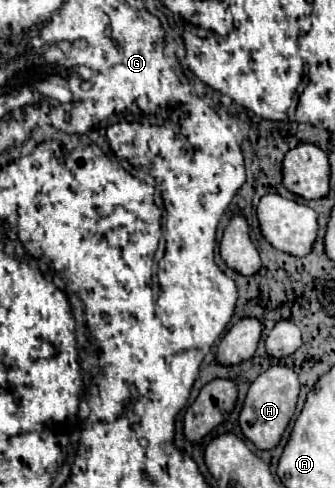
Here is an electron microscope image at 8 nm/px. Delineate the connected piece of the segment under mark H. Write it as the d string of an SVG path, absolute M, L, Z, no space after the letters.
M271 366L267 372L259 374L255 382L251 384L245 404L241 408L241 414L239 414L239 426L243 434L259 450L273 450L281 442L281 436L295 414L299 388L301 388L301 382L299 382L297 372L287 366Z

